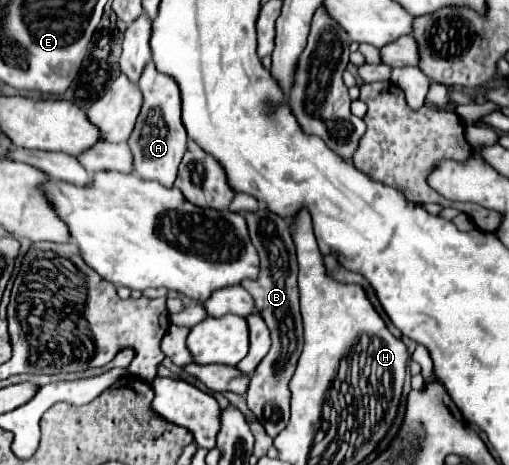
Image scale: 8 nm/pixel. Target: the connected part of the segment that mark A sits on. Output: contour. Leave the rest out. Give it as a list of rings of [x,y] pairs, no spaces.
[[[150,61],[144,67],[138,85],[144,95],[144,105],[128,141],[134,155],[134,171],[142,179],[154,179],[166,187],[172,187],[178,173],[178,163],[186,151],[186,129],[182,127],[182,99],[178,83],[174,83],[170,75],[162,75],[154,67],[154,61]]]

